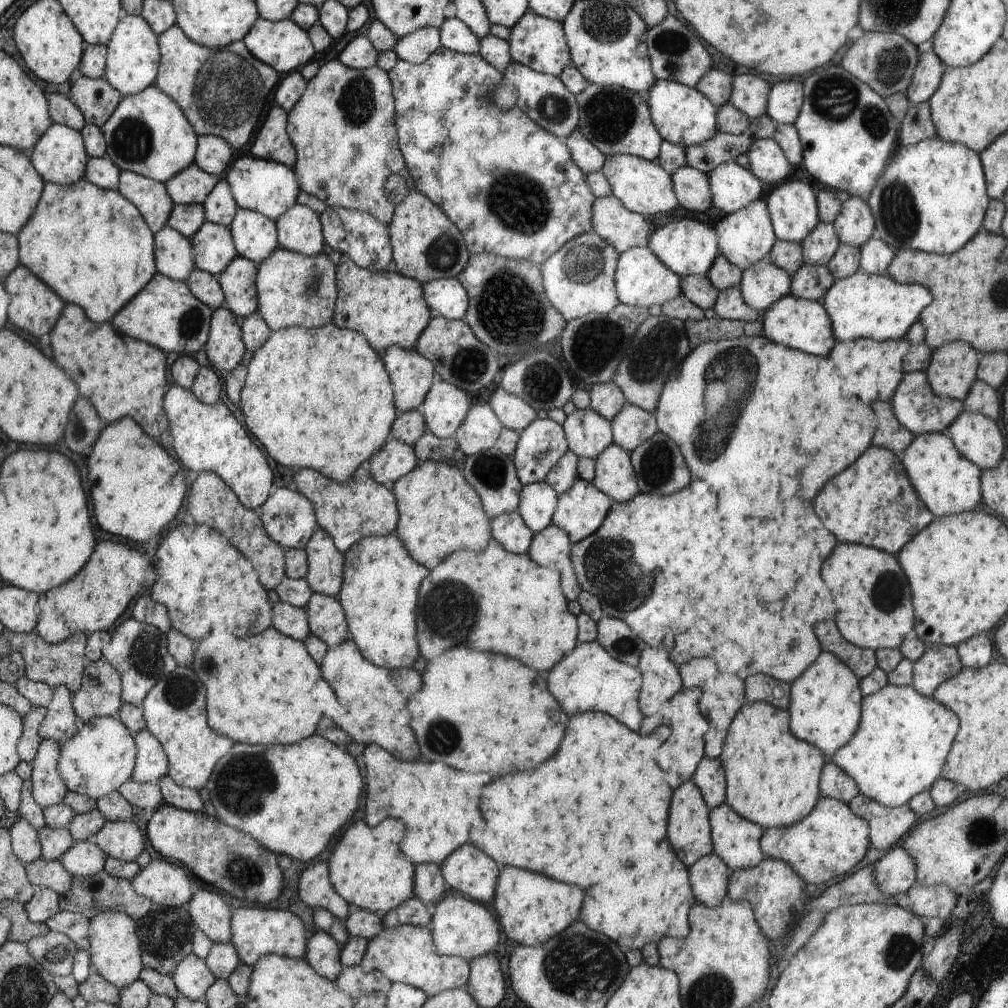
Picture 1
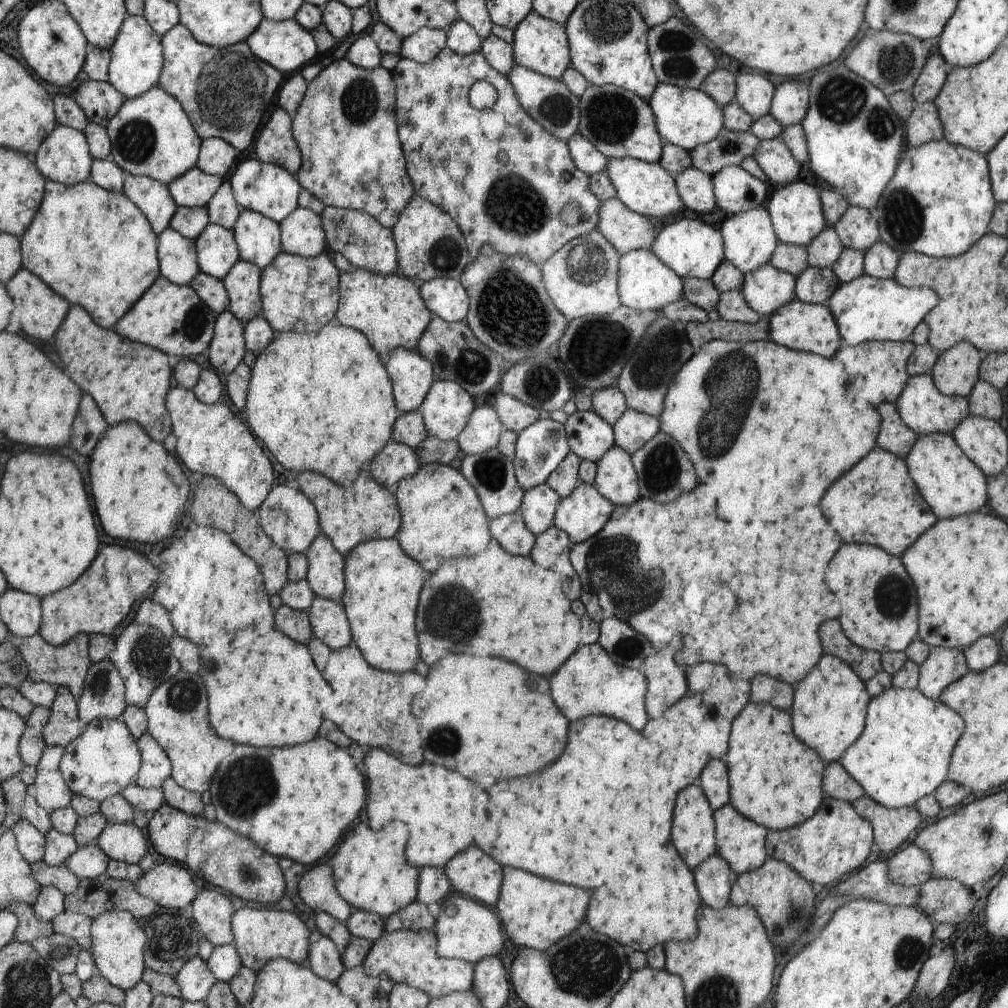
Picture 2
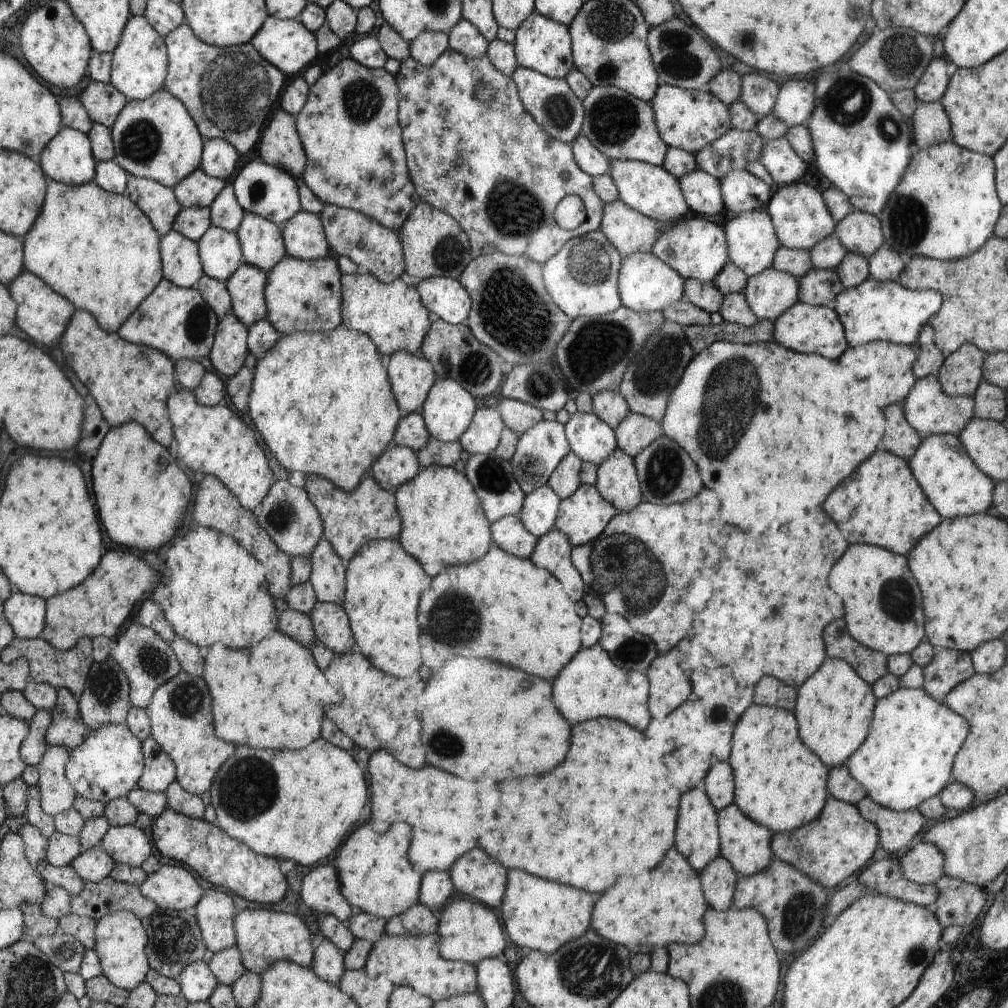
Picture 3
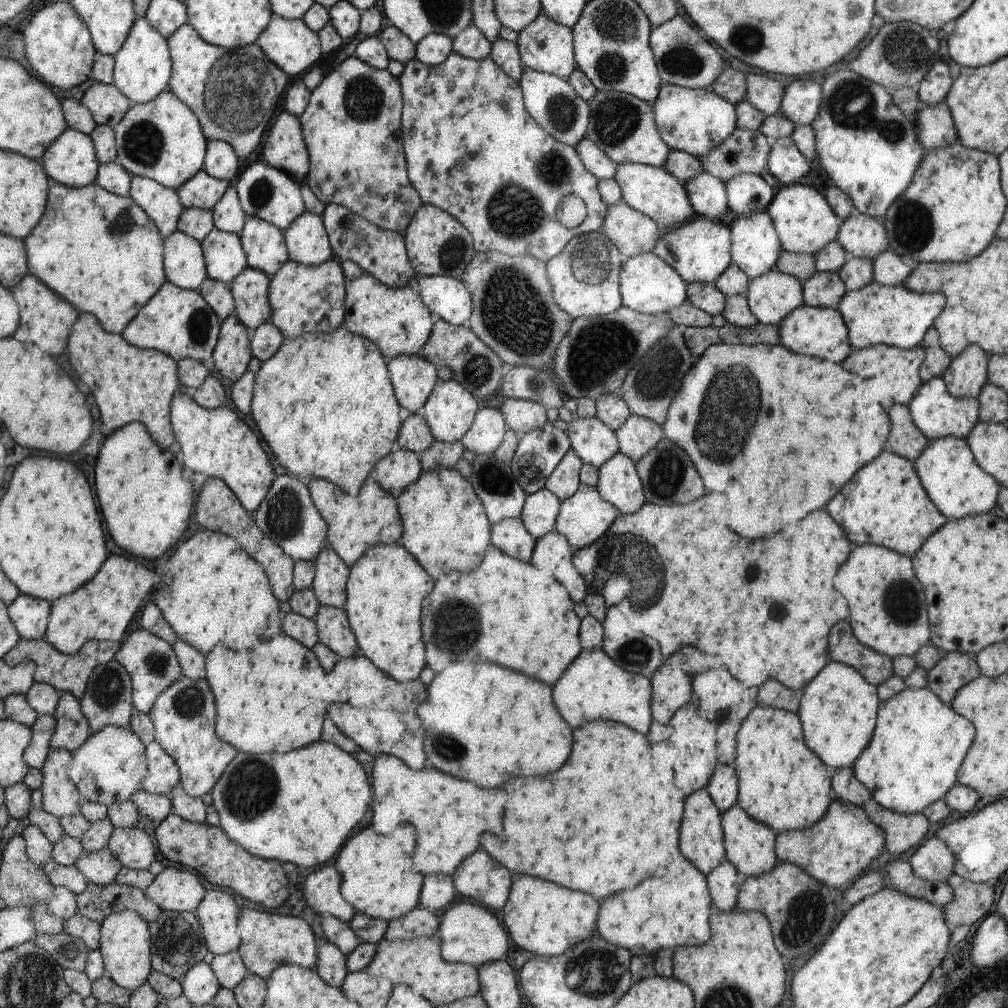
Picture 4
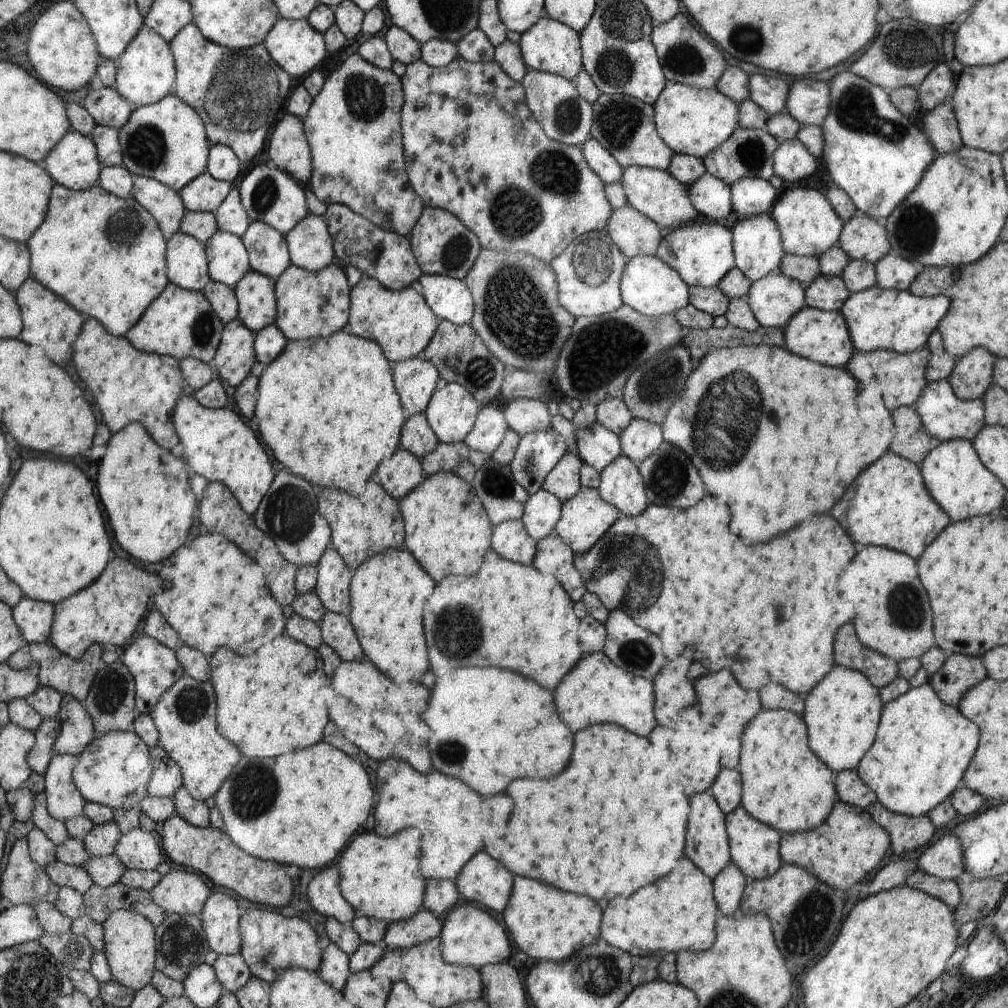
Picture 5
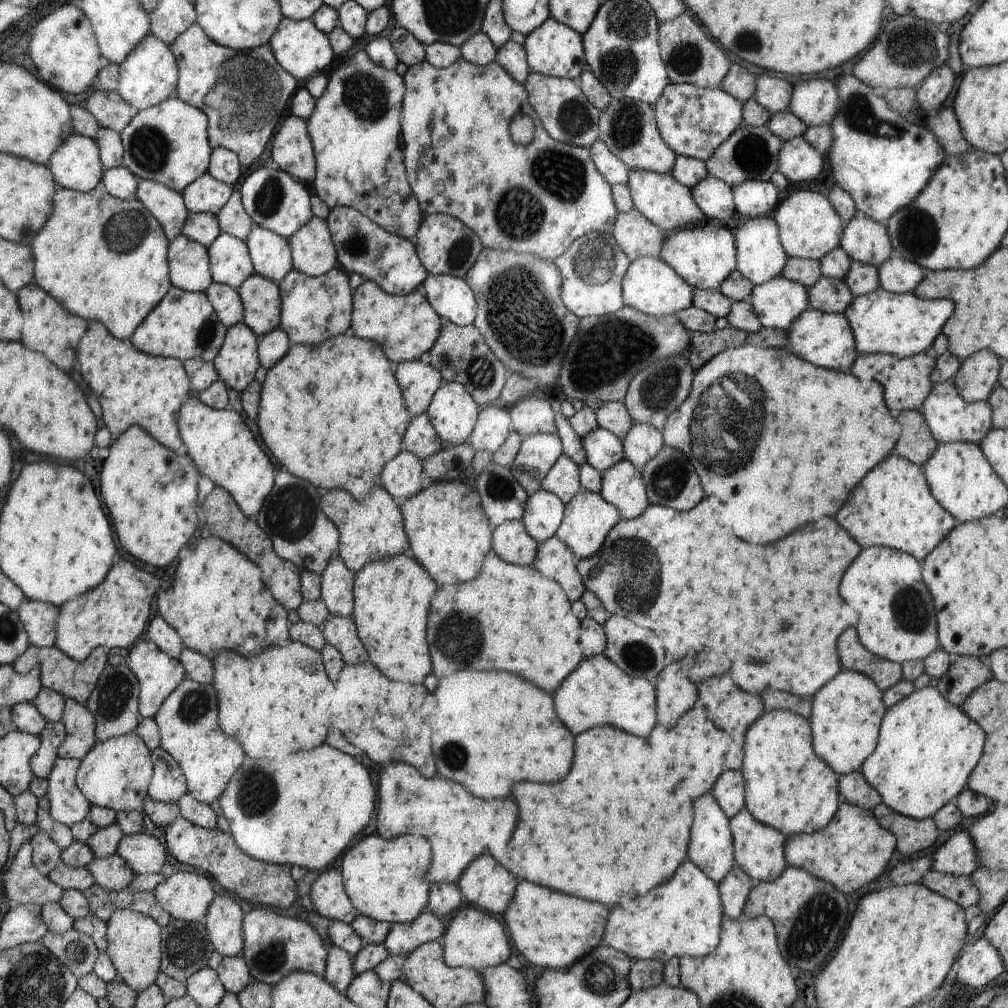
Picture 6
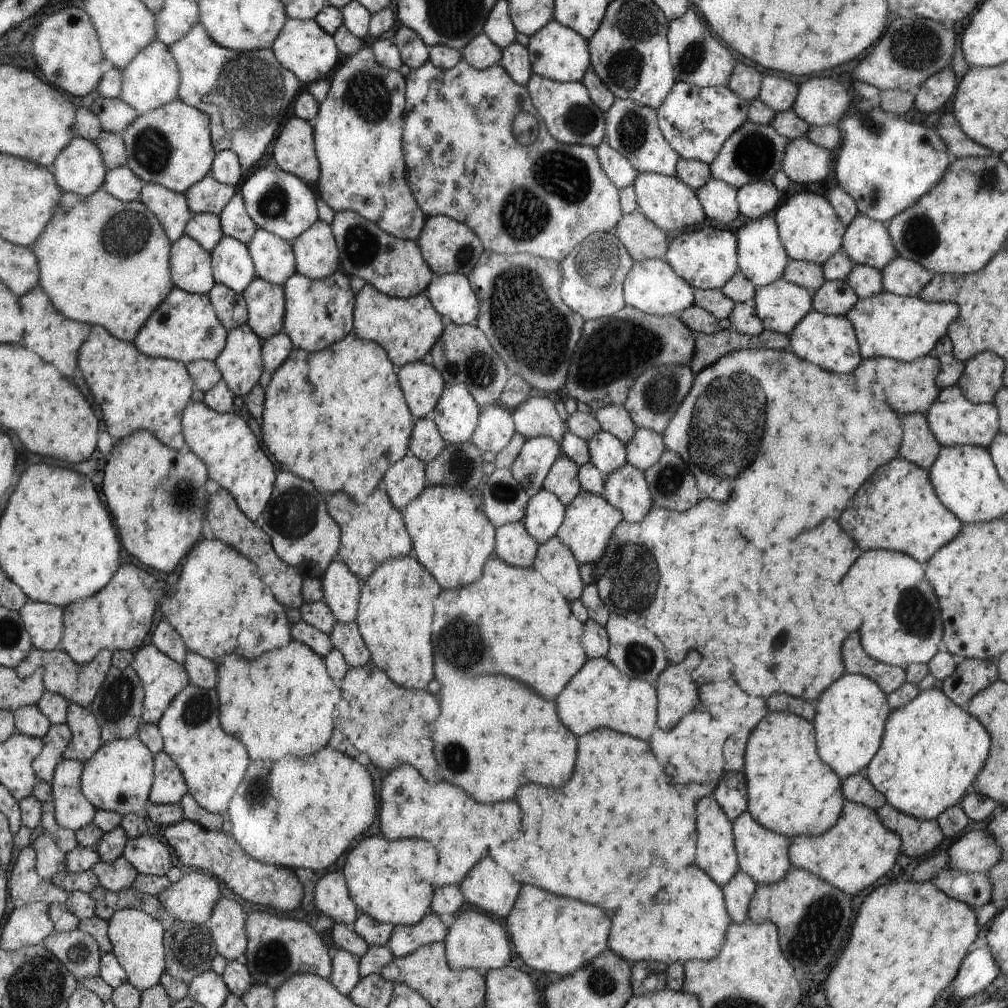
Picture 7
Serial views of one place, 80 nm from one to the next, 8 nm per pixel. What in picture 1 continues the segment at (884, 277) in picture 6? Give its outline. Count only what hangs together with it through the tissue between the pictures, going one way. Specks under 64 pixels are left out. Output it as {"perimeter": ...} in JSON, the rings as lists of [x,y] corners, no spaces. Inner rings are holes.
{"perimeter":[[[870,237],[859,246],[860,270],[871,275],[886,275],[886,269],[895,255],[895,249],[879,238]]]}

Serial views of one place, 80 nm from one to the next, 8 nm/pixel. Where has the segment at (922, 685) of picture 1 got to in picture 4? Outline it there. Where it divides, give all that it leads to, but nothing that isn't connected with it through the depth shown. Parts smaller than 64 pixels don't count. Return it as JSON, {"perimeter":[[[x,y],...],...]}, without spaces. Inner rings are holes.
{"perimeter":[[[943,653],[938,664],[927,672],[927,687],[943,703],[950,705],[957,690],[980,675],[975,658],[970,654]]]}

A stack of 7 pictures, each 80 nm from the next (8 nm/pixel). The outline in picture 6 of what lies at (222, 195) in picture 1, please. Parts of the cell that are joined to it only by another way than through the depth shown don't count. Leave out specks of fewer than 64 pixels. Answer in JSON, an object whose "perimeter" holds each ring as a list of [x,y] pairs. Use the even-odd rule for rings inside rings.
{"perimeter":[[[238,191],[233,192],[233,196],[229,198],[229,201],[222,206],[216,215],[221,232],[234,235],[243,241],[254,226],[251,216],[243,207],[241,194]]]}

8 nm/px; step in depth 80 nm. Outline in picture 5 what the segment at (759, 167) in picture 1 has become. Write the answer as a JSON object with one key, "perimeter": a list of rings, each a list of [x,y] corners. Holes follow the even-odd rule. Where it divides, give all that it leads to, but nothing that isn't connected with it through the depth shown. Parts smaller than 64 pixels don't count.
{"perimeter":[[[797,139],[780,141],[780,146],[774,152],[774,175],[788,184],[809,178],[818,165],[810,150]]]}

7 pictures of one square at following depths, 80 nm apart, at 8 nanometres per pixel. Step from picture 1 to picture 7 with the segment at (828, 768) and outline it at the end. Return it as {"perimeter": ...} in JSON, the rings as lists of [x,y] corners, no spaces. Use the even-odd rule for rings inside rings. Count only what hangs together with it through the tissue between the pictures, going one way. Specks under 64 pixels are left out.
{"perimeter":[[[863,772],[842,780],[841,790],[846,801],[872,808],[876,812],[887,803],[884,794],[870,784]]]}

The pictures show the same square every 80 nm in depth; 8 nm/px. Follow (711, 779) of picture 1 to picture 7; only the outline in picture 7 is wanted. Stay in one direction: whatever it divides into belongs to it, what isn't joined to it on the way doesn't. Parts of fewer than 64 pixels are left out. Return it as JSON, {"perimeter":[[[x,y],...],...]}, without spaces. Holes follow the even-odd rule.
{"perimeter":[[[728,773],[720,779],[720,784],[712,792],[714,800],[720,804],[722,811],[730,822],[747,811],[746,780],[742,773]]]}

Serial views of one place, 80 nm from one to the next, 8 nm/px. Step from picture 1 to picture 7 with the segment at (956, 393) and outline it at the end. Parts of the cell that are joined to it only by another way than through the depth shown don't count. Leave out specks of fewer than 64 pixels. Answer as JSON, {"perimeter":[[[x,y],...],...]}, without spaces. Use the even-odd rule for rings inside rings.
{"perimeter":[[[982,352],[982,354],[970,358],[964,364],[964,374],[960,376],[957,384],[964,394],[964,398],[973,404],[993,403],[994,396],[996,396],[998,390],[1003,388],[1004,370],[1006,370],[1007,361],[996,356],[994,352]]]}

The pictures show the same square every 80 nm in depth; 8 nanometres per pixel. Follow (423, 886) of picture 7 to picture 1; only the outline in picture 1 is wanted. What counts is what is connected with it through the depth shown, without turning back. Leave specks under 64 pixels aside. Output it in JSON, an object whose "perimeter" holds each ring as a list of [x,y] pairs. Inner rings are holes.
{"perimeter":[[[386,818],[386,822],[382,822],[382,826],[374,826],[374,828],[370,828],[362,820],[350,824],[344,830],[342,838],[336,842],[327,861],[330,862],[330,878],[334,878],[334,891],[355,908],[381,915],[402,905],[408,898],[414,897],[415,866],[410,862],[410,858],[406,858],[402,854],[402,850],[398,848],[404,832],[406,832],[406,826],[396,818]]]}

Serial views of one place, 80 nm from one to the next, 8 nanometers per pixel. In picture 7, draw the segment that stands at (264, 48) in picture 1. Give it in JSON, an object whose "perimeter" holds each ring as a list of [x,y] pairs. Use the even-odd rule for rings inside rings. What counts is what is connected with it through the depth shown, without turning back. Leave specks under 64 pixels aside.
{"perimeter":[[[289,19],[270,49],[277,56],[278,62],[292,71],[306,85],[322,80],[322,76],[328,74],[338,64],[338,58],[340,58],[340,52],[332,35],[313,19],[304,21]]]}

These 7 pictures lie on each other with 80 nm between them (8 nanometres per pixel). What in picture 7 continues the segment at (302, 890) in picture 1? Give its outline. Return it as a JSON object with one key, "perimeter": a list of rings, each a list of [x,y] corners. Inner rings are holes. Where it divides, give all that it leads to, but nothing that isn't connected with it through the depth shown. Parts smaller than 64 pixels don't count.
{"perimeter":[[[340,870],[328,872],[328,874],[318,880],[316,890],[314,890],[314,904],[316,904],[316,908],[318,908],[322,914],[330,917],[334,921],[334,924],[352,924],[356,922],[356,918],[358,918],[358,908],[350,897],[345,876]]]}

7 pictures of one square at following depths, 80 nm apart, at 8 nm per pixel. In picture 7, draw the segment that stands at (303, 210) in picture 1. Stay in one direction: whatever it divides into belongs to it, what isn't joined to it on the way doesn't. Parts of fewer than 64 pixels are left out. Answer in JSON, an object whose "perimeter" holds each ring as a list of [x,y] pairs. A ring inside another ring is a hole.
{"perimeter":[[[318,220],[292,243],[297,273],[322,280],[341,271],[341,256],[336,248],[336,236],[332,234],[331,224]]]}

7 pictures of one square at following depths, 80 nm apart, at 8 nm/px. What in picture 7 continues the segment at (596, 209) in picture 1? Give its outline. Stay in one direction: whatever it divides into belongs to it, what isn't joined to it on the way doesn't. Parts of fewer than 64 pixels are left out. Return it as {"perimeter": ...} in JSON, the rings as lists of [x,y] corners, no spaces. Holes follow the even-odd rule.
{"perimeter":[[[639,211],[623,214],[615,233],[635,262],[662,259],[673,237]]]}

